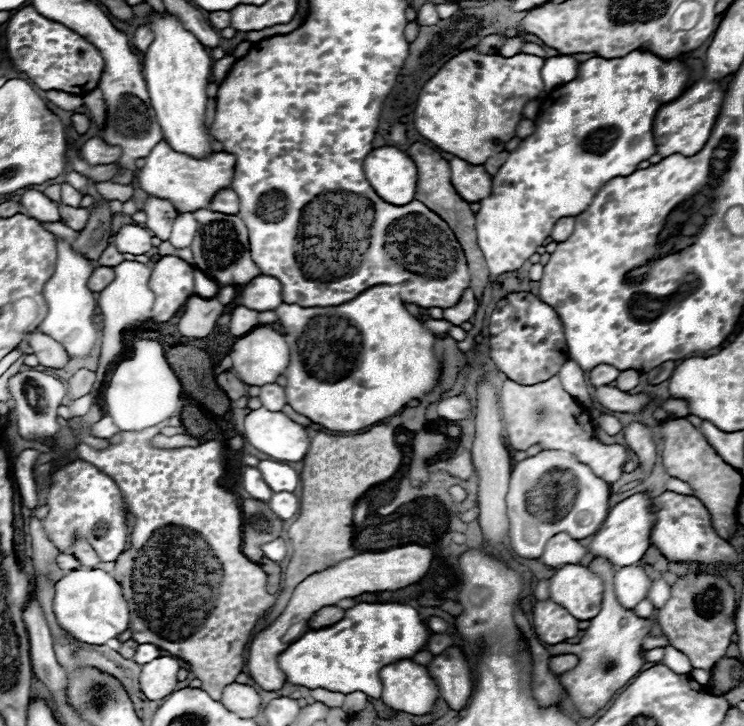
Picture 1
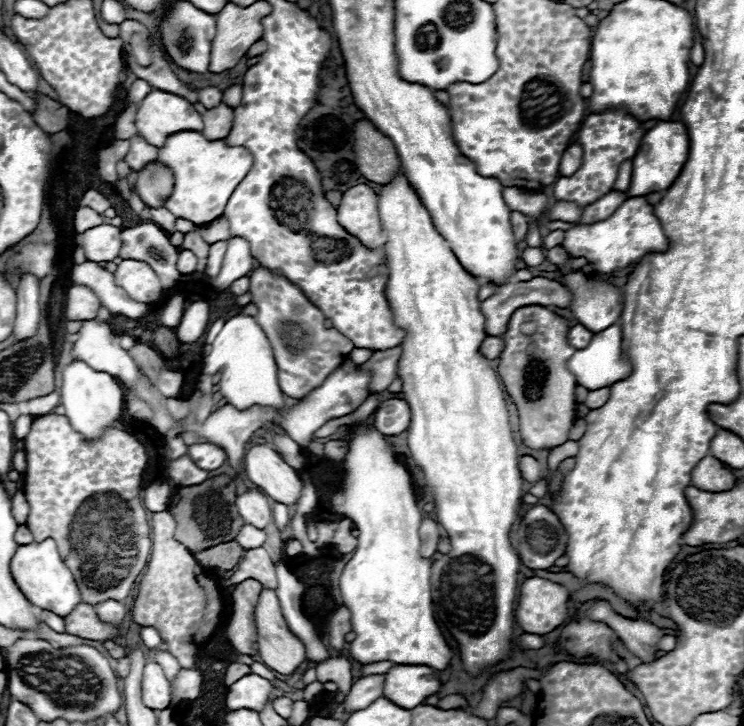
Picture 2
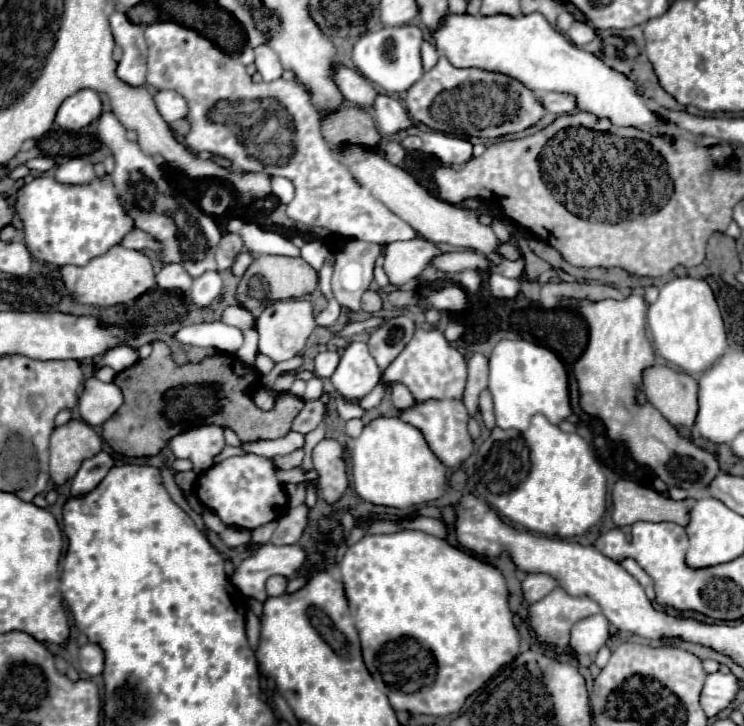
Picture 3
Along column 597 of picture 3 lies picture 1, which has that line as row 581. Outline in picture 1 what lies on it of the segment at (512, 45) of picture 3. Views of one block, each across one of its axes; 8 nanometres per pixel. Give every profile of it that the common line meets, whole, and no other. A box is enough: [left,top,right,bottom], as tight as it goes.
[54,568,128,644]

